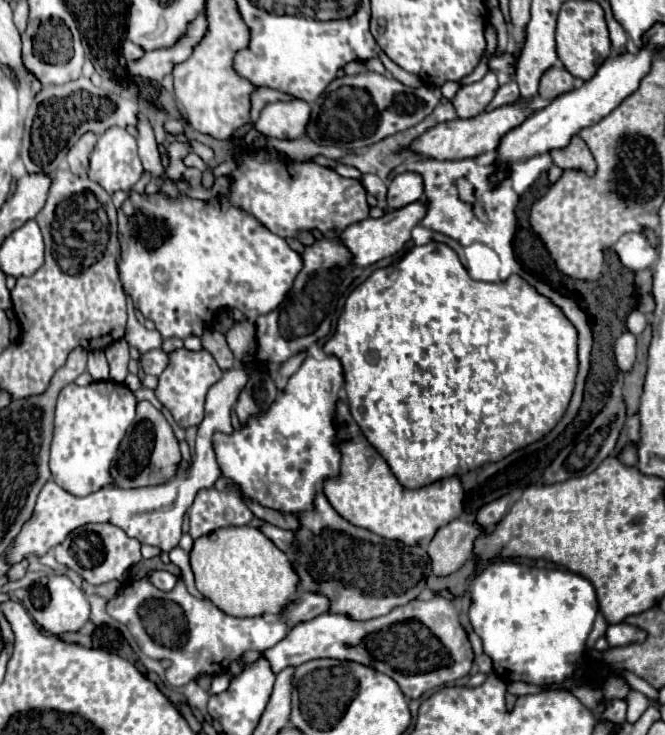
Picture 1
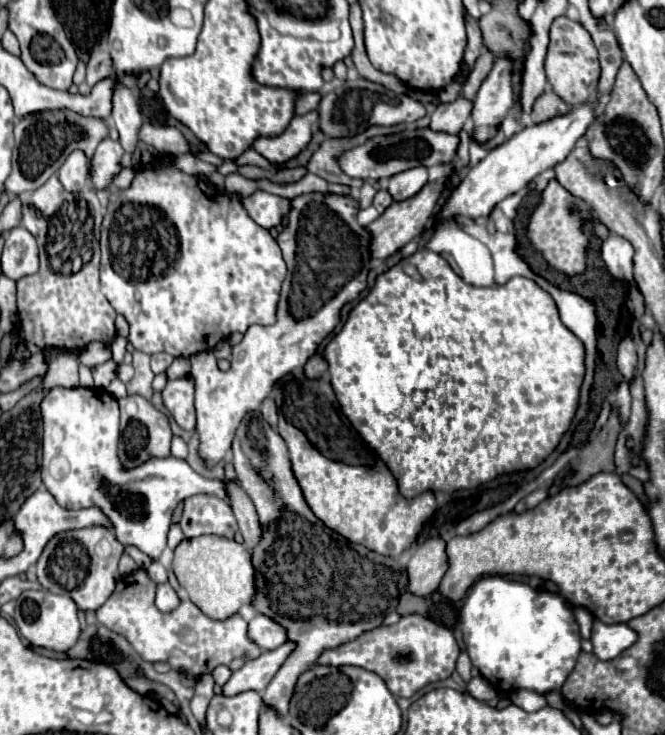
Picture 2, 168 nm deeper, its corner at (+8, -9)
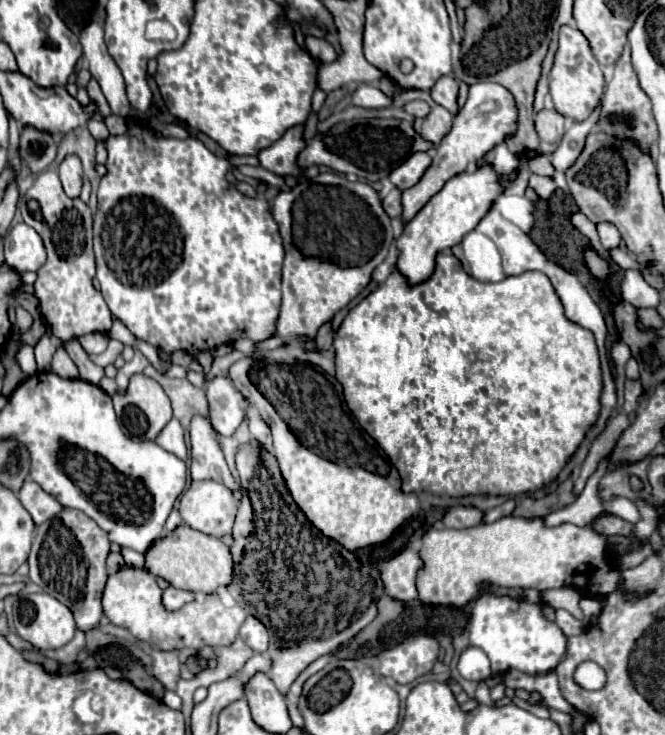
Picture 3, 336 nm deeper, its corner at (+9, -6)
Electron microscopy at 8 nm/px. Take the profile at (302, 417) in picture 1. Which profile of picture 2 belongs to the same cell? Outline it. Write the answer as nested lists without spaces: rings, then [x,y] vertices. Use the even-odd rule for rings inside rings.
[[[315,353],[305,365],[305,377],[309,377],[309,379],[321,379],[323,377],[321,373],[325,373],[325,371],[327,371],[327,363],[319,353]]]

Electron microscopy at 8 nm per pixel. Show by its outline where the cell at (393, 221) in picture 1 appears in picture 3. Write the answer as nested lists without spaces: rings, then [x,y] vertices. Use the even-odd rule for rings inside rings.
[[[478,82],[470,86],[466,104],[458,110],[454,116],[452,130],[442,138],[438,144],[438,152],[430,164],[430,168],[424,172],[420,182],[402,194],[402,206],[404,206],[404,220],[412,220],[418,210],[436,194],[442,190],[442,186],[454,178],[456,174],[466,172],[468,164],[474,160],[482,160],[494,146],[502,144],[508,134],[516,130],[516,100],[512,98],[512,92],[504,86],[496,86],[492,82]]]

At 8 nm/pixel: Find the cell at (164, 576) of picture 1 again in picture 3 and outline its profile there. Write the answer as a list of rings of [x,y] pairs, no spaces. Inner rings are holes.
[[[168,586],[164,590],[164,596],[162,596],[162,602],[168,610],[178,610],[180,606],[184,606],[186,602],[192,602],[194,600],[194,592],[188,592],[188,590],[178,590],[174,586]]]

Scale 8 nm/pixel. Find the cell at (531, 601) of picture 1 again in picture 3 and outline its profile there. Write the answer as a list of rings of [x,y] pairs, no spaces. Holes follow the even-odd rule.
[[[480,594],[472,602],[470,644],[486,652],[492,662],[492,672],[496,674],[504,674],[510,668],[526,674],[546,674],[554,670],[566,654],[564,632],[556,626],[556,622],[548,622],[544,618],[540,606],[492,594]]]

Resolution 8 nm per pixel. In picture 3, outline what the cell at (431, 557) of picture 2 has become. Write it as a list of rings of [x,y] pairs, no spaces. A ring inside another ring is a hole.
[[[402,550],[392,560],[388,560],[382,570],[380,578],[384,582],[384,590],[390,598],[400,602],[412,602],[418,598],[416,592],[416,574],[422,566],[422,560],[418,558],[416,550]]]

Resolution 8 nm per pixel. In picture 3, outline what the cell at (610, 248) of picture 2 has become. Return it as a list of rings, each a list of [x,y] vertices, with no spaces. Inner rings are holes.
[[[600,222],[600,224],[596,224],[596,230],[598,230],[598,236],[600,236],[604,248],[620,246],[622,238],[620,238],[620,232],[616,226],[612,226],[610,222]]]

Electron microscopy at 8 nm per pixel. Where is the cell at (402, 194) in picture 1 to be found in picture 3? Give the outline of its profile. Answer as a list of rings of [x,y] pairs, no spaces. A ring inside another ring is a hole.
[[[420,152],[420,154],[412,154],[412,158],[408,158],[404,164],[400,164],[392,174],[390,174],[390,180],[394,186],[398,186],[400,190],[406,190],[406,188],[412,188],[420,178],[422,174],[426,172],[426,168],[430,166],[432,158],[428,152]]]

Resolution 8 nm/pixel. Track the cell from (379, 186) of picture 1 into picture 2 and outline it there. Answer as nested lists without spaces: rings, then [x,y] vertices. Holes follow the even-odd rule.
[[[381,189],[381,191],[377,191],[377,193],[375,193],[375,197],[373,197],[373,207],[375,207],[379,213],[383,213],[391,203],[393,203],[391,195],[389,195],[387,191],[383,191],[383,189]]]

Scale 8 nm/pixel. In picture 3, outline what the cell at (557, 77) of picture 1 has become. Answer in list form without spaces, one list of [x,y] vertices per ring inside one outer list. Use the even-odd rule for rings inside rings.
[[[542,110],[536,114],[536,132],[542,142],[556,146],[564,136],[564,118],[556,110]]]

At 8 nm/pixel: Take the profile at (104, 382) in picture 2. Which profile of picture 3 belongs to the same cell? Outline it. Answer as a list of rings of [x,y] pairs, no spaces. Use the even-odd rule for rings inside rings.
[[[76,340],[68,342],[68,344],[66,344],[66,350],[68,350],[70,358],[74,360],[74,364],[78,367],[80,379],[86,380],[86,382],[90,382],[90,384],[98,384],[98,382],[104,378],[104,368],[96,366],[96,364],[88,358],[88,354],[82,350],[82,346],[78,346]]]

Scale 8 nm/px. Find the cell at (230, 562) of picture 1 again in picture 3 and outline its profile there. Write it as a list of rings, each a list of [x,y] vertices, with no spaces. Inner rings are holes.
[[[180,524],[176,530],[168,532],[164,538],[158,538],[156,542],[152,542],[152,546],[144,554],[144,558],[146,558],[144,568],[152,576],[160,576],[166,582],[170,582],[174,588],[212,594],[212,592],[216,592],[218,586],[230,584],[232,558],[230,558],[228,550],[230,548],[224,542],[220,542],[218,538]]]

